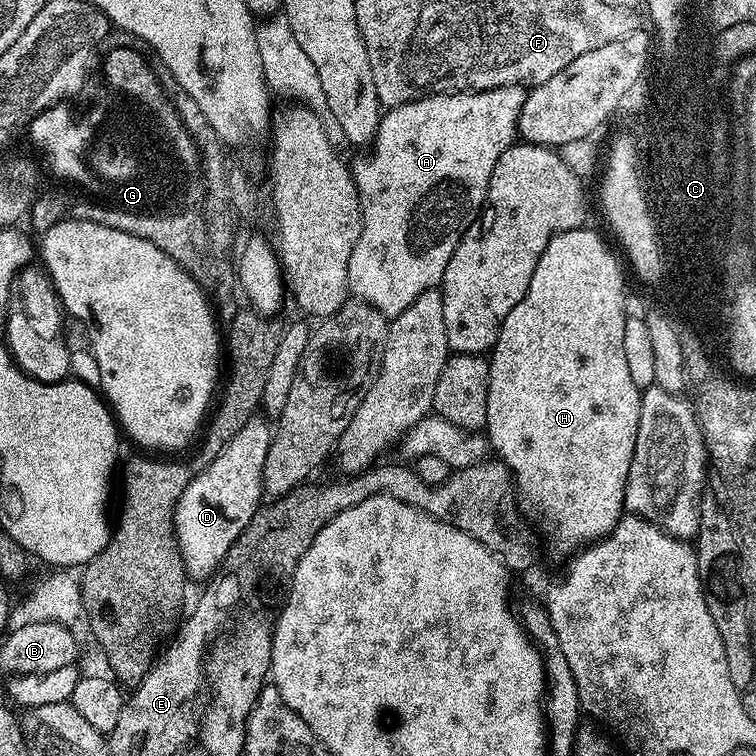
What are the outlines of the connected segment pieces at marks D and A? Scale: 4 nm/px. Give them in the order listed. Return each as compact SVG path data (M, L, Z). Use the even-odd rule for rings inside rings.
M257 414L226 442L226 446L216 456L207 461L201 472L193 475L192 481L182 490L182 498L178 498L176 507L172 509L172 529L176 532L176 545L180 547L180 557L184 560L184 570L189 577L204 582L219 568L226 558L226 552L233 546L247 523L254 517L254 512L262 503L264 496L264 467L266 466L266 450L270 450L272 428L263 415Z
M520 86L491 88L485 92L438 92L425 94L420 100L411 100L397 108L387 109L381 115L376 137L370 145L372 153L362 157L356 165L353 163L350 168L360 195L360 213L362 214L362 230L354 246L354 254L350 254L350 266L348 267L348 290L355 299L374 306L382 315L391 318L402 314L402 310L406 310L406 306L410 306L410 302L414 302L418 294L439 289L440 279L446 274L446 262L450 262L450 254L454 254L462 234L475 222L484 206L490 178L494 174L494 166L498 158L517 143L518 114L522 110L525 95L525 89Z

